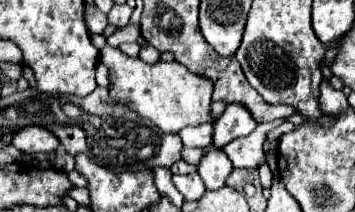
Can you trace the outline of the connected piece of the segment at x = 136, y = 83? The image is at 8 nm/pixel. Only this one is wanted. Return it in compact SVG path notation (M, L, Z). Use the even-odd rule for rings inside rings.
M105 46L101 50L101 62L109 70L111 98L125 108L137 112L139 116L151 120L163 132L177 134L187 126L197 126L203 122L213 122L209 116L213 84L207 78L191 74L185 66L177 62L157 62L145 64L139 58L123 54L119 48Z

